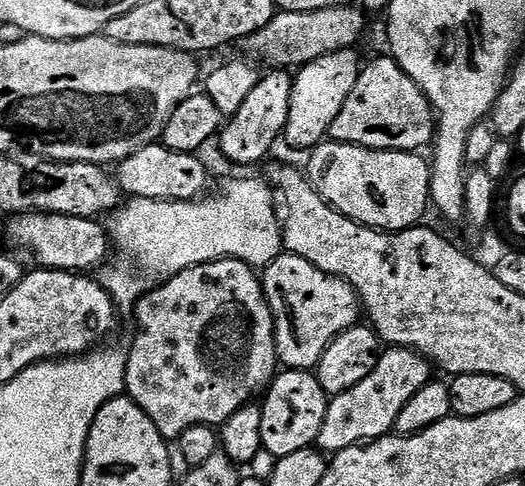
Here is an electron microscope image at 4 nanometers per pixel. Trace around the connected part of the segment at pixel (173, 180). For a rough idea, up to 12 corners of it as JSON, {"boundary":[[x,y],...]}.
{"boundary":[[149,144],[117,165],[118,186],[140,200],[197,200],[198,158]]}

